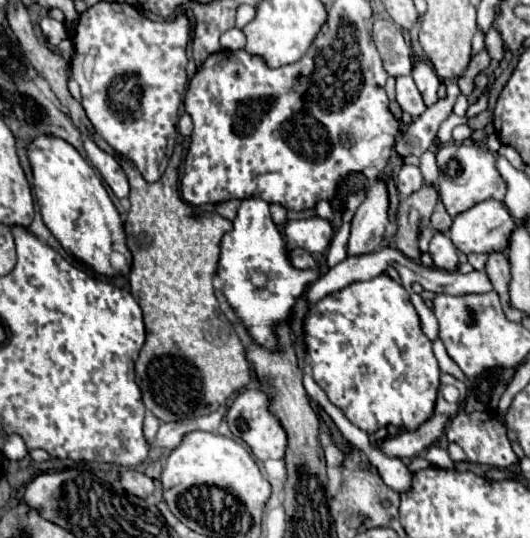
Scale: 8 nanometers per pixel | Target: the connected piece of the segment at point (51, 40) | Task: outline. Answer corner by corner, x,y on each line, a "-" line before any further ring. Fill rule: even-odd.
43,17
41,19
41,31
43,35
47,37
47,43
57,47
63,39
67,39
67,33
65,33
65,27
61,21
55,21
51,17

